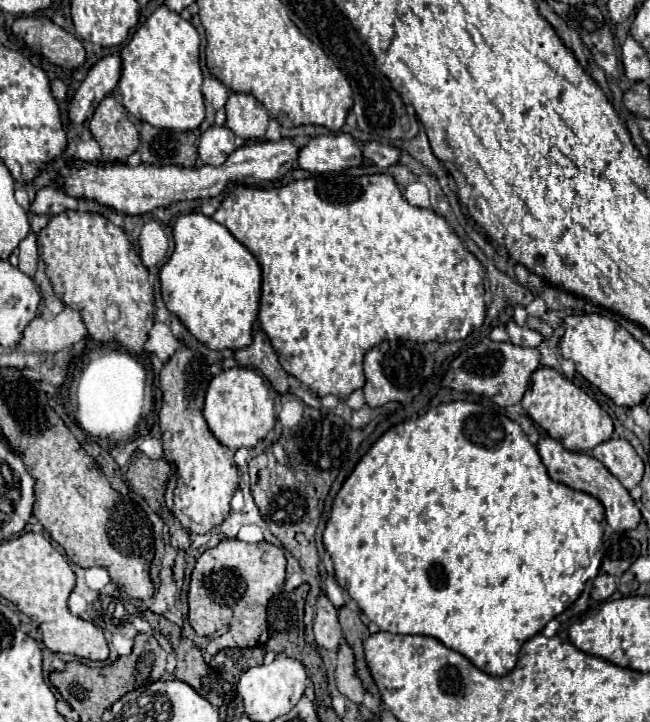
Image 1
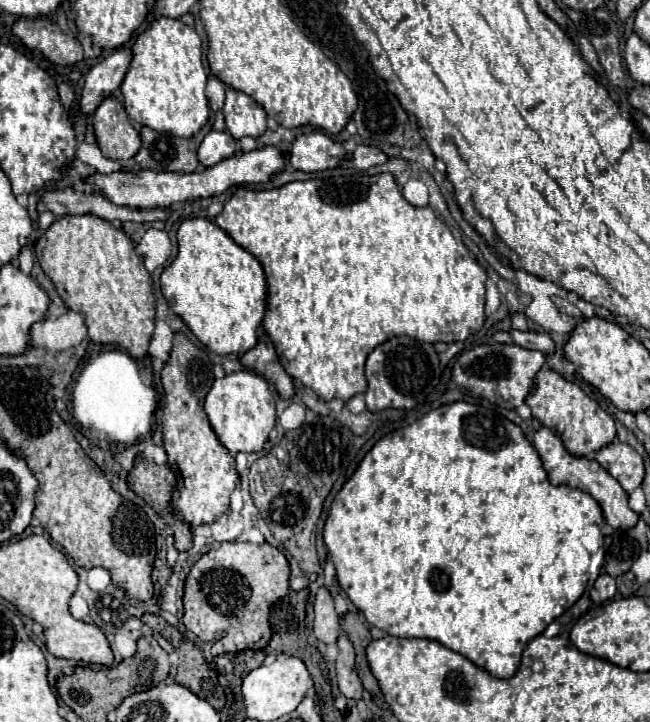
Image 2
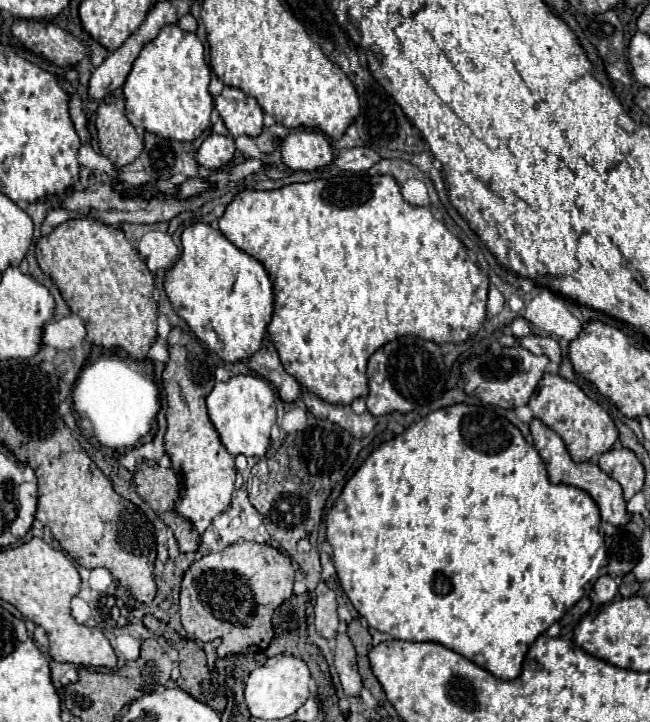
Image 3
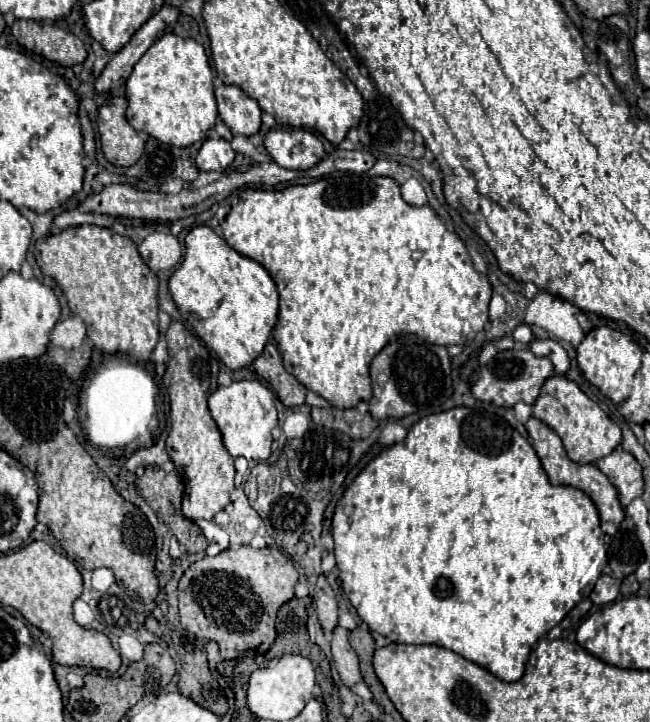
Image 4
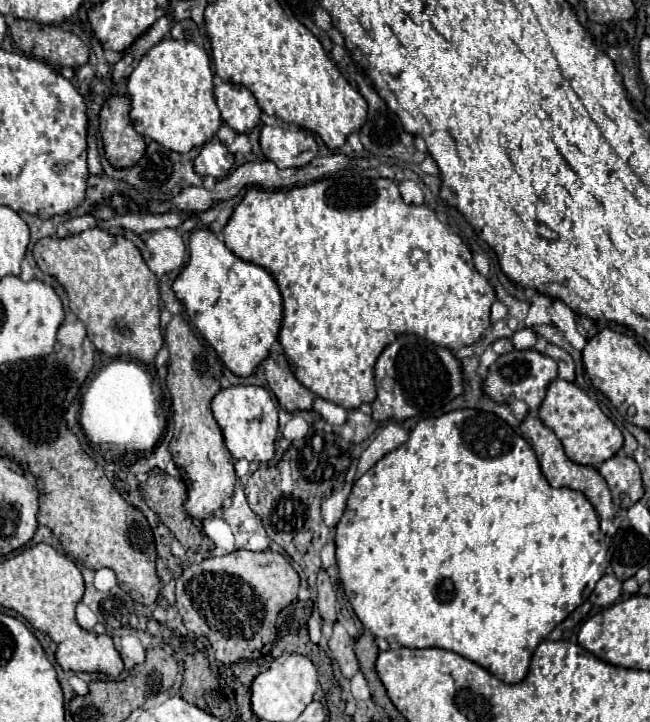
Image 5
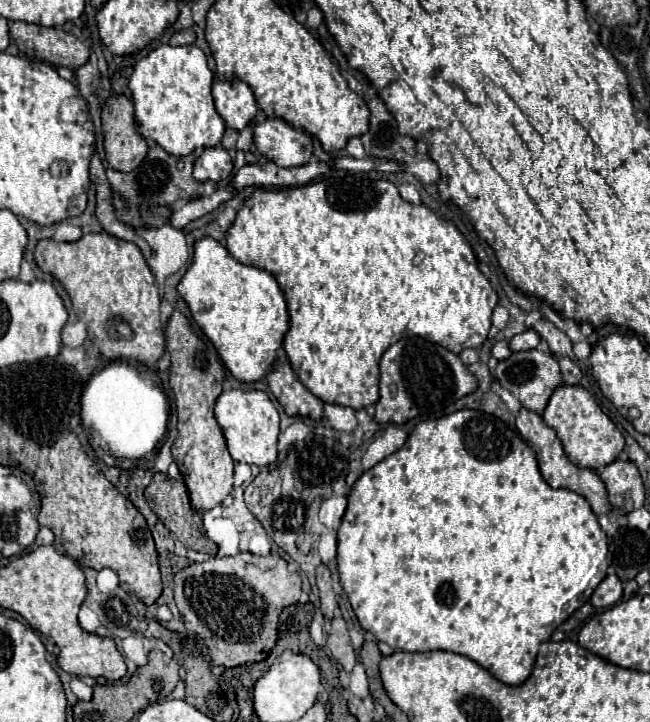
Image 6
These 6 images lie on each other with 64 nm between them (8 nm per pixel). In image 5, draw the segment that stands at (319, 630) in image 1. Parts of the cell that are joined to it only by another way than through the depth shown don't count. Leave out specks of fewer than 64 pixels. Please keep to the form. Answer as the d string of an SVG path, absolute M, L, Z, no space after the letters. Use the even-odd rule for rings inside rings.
M324 568L318 572L316 586L318 586L318 610L320 610L320 616L322 616L324 622L334 624L336 622L336 592L334 592L330 576L328 576L328 572Z

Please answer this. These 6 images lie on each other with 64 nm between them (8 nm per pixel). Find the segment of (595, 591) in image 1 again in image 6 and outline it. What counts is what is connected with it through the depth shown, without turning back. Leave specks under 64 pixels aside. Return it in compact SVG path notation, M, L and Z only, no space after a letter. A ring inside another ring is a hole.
M610 574L610 576L606 576L602 582L600 582L600 586L596 588L596 592L592 594L592 598L590 598L590 602L596 606L596 608L610 608L610 606L614 606L620 598L622 598L622 582L620 582L620 578L616 576L616 574Z

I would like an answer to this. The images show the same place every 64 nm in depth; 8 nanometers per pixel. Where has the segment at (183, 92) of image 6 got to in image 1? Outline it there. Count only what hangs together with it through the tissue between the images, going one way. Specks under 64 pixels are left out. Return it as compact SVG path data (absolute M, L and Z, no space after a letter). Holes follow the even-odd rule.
M160 6L146 24L134 32L120 56L122 78L118 82L118 92L124 108L132 116L140 122L152 124L154 128L174 132L188 132L202 124L206 108L200 90L204 80L200 70L200 36L190 22Z

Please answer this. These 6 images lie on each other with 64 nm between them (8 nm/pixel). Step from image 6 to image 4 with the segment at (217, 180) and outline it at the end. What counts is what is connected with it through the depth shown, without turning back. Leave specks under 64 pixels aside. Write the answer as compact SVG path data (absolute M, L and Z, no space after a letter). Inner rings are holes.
M208 138L196 156L196 166L202 172L224 172L232 160L234 150L230 148L230 142L222 138Z

